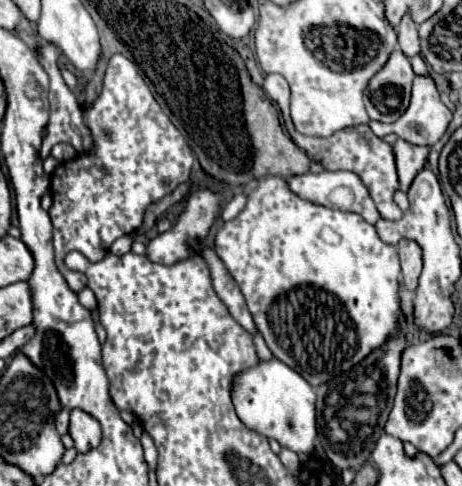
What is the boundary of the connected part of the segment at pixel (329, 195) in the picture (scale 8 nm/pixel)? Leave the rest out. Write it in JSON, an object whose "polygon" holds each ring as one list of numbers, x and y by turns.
{"polygon":[[307,172,301,176,291,176,285,182,287,182,289,190,303,200,309,200,313,204,321,204,327,208,337,208,343,212,355,212,355,214,363,216,369,224,375,224,379,220,375,202,371,200,367,188,363,188,363,184,359,184,359,176,355,176,353,172,321,172,321,174]]}

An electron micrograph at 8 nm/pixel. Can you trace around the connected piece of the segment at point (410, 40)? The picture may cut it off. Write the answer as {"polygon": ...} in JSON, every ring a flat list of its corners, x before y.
{"polygon":[[403,20,403,24,399,24,397,36,399,36,399,48,407,58,413,58,421,52,417,28,415,28,415,24,411,24,411,20]]}

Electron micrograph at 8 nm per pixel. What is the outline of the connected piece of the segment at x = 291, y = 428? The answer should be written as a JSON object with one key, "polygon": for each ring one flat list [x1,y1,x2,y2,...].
{"polygon":[[279,358,261,360,257,366,239,372,233,378,231,400,239,420,253,432,277,440,283,448,289,448,297,454,313,452,317,438,317,420,315,420,315,390,309,382,283,364]]}

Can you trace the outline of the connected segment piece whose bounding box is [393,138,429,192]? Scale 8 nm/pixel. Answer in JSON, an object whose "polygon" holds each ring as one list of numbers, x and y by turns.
{"polygon":[[401,138,393,144,393,150,395,150,395,158,397,158,397,172,399,172,399,184,401,184,399,188,403,192,407,192,413,178,423,170,429,150,423,146,409,144]]}

